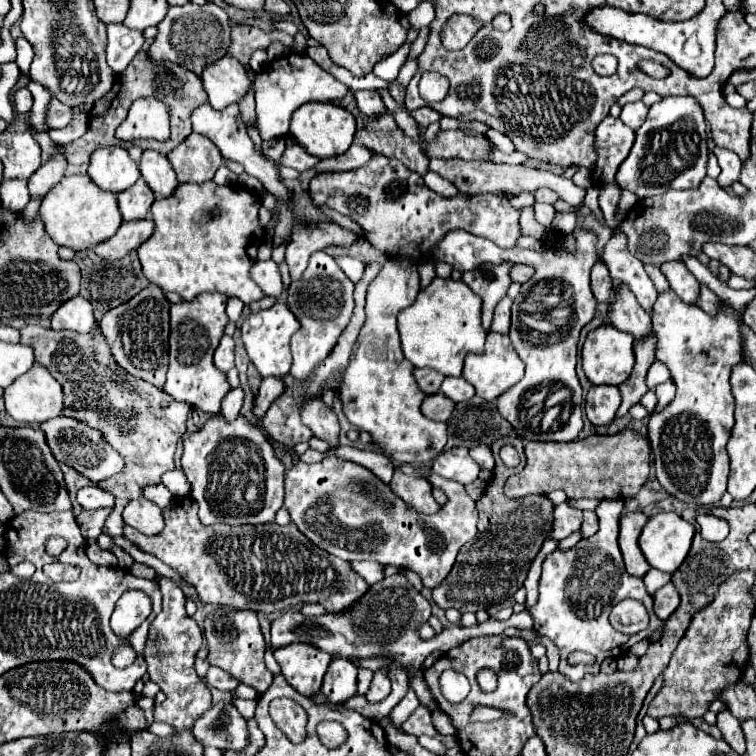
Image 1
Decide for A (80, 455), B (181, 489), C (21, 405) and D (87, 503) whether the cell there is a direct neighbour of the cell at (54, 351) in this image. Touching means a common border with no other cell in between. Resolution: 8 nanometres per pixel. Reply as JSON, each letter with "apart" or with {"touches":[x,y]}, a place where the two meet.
{"A":{"touches":[105,441]},"B":{"touches":[165,472]},"C":{"touches":[56,380]},"D":{"touches":[107,490]}}

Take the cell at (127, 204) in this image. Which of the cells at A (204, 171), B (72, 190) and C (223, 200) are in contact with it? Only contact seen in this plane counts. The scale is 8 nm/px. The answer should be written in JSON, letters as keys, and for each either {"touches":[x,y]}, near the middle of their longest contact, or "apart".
{"A":"apart","B":{"touches":[119,208]},"C":{"touches":[151,205]}}

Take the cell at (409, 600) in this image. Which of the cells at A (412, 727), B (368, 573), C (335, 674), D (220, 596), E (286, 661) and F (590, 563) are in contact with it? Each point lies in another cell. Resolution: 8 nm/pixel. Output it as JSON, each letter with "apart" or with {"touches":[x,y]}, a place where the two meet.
{"A":{"touches":[431,718]},"B":{"touches":[376,581]},"C":{"touches":[343,656]},"D":{"touches":[350,605]},"E":{"touches":[306,643]},"F":{"touches":[532,617]}}

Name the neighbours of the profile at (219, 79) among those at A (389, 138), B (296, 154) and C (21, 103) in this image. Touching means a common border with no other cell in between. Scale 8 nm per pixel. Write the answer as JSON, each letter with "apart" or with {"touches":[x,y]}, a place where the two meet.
{"A":"apart","B":"apart","C":"apart"}

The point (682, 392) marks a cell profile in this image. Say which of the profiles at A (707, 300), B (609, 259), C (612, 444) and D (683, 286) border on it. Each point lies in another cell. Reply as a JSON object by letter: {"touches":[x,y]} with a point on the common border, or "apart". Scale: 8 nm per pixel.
{"A":{"touches":[707,312]},"B":{"touches":[653,304]},"C":{"touches":[650,447]},"D":{"touches":[679,297]}}

